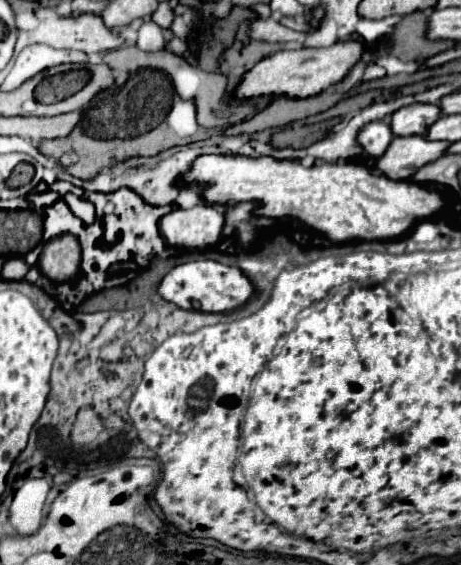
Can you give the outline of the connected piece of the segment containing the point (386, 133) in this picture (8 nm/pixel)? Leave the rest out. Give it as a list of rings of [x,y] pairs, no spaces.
[[[373,121],[365,125],[359,135],[359,143],[371,157],[381,157],[391,141],[393,141],[393,131],[387,121]]]

